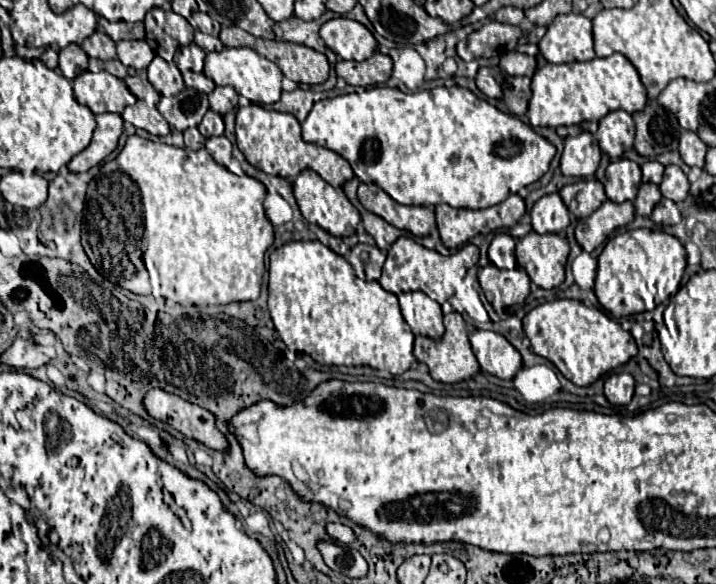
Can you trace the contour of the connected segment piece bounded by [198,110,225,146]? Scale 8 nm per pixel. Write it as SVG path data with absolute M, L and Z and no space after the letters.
M208 110L198 126L199 132L206 139L205 146L207 146L209 138L225 136L223 133L224 127L223 117L220 114L215 114L212 110Z

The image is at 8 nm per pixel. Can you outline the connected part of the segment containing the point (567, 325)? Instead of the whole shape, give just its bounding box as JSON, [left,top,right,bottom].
[523,300,637,386]

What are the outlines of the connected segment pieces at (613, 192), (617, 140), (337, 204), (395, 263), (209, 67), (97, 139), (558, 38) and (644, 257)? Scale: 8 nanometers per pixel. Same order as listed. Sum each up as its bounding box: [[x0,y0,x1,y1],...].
[[603,158,641,203],[595,110,635,158],[293,170,361,236],[379,236,479,304],[203,48,283,104],[67,112,123,174],[539,14,593,62],[594,227,687,318]]

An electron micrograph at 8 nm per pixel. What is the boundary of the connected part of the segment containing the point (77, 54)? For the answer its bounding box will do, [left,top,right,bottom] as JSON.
[59,44,87,80]

